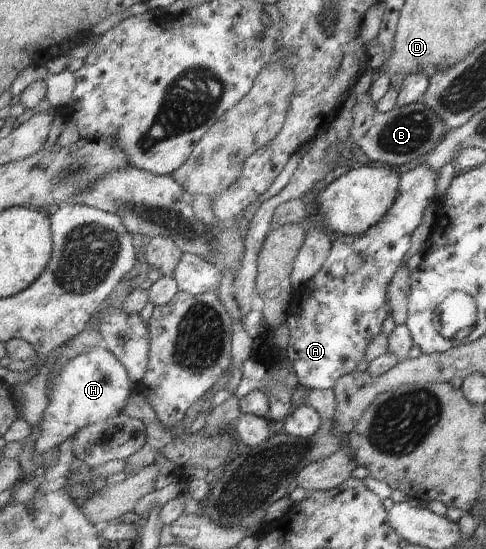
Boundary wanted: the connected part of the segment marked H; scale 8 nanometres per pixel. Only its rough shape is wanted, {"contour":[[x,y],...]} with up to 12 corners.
{"contour":[[105,345],[68,361],[48,387],[39,458],[119,415],[127,369]]}

